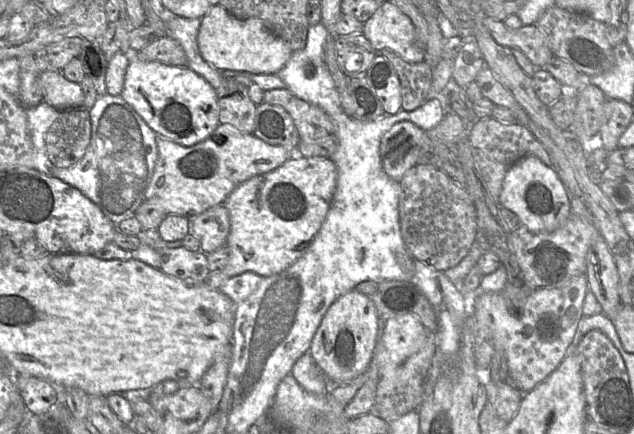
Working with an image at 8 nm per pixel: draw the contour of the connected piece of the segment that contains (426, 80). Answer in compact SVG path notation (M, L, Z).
M384 48L378 53L393 64L398 74L402 110L408 112L416 110L428 101L432 83L432 68L427 62L408 63L389 48Z

